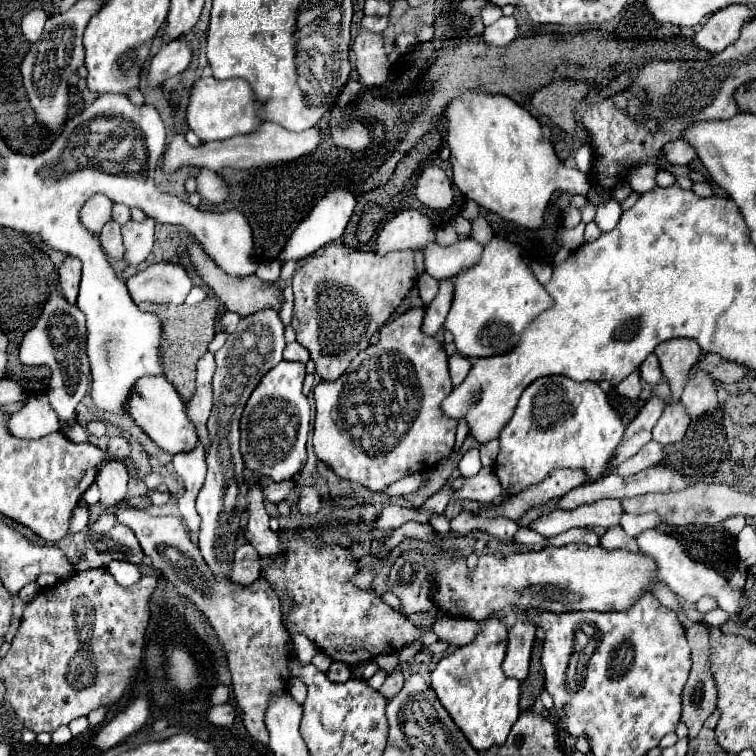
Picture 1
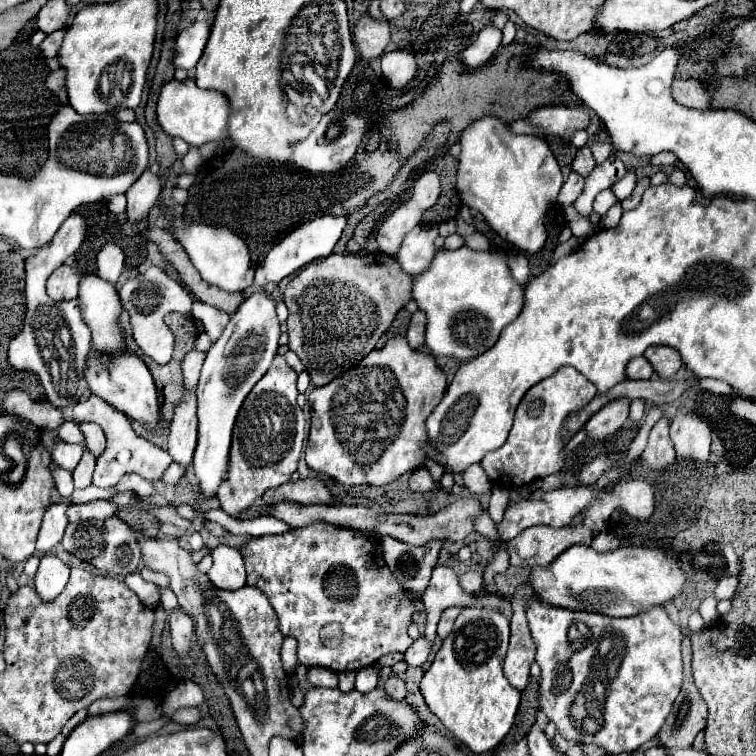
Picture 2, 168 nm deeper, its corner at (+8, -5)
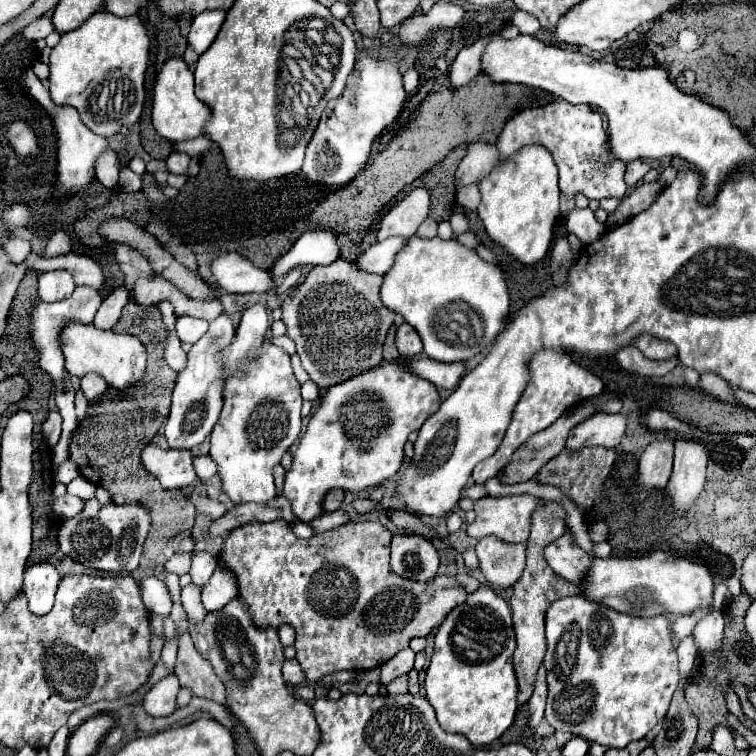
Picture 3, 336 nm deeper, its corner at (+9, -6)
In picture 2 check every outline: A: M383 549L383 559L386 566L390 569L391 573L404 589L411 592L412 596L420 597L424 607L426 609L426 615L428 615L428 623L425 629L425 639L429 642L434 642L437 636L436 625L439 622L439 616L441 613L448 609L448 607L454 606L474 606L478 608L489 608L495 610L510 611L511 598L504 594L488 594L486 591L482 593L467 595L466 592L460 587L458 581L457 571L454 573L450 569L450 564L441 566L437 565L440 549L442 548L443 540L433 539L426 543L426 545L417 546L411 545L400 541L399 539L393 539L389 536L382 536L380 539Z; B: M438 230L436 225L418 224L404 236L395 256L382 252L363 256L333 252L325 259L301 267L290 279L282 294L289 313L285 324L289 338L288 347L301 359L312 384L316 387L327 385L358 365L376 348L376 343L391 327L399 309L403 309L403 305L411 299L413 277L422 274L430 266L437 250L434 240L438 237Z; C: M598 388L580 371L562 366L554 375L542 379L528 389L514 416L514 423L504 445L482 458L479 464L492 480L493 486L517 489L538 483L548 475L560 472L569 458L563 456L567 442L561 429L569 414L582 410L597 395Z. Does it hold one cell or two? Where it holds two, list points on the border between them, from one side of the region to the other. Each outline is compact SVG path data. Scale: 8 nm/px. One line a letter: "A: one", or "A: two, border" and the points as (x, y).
A: two, border (437, 565), (431, 571), (427, 586), (420, 596)
B: two, border (395, 256), (397, 264), (412, 278)
C: one

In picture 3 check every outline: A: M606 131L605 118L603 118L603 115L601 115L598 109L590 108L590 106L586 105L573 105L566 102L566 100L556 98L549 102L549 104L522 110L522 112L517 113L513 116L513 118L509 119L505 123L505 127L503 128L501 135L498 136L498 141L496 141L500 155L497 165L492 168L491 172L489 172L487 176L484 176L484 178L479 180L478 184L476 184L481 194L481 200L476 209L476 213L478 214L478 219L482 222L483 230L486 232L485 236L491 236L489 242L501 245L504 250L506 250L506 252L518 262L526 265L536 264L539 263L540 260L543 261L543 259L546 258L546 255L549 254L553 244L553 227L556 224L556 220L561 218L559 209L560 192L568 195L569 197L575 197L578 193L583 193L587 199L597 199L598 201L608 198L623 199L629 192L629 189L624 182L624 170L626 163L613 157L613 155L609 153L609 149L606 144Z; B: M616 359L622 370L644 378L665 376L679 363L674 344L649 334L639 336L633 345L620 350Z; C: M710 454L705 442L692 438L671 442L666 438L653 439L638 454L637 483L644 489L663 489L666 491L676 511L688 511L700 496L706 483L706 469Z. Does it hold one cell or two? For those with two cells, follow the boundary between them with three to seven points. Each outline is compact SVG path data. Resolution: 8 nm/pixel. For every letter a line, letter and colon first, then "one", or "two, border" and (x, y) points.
A: two, border (498, 161), (522, 145), (542, 145), (551, 154), (556, 165), (560, 191)
B: two, border (633, 345), (650, 359), (663, 360), (677, 357)
C: two, border (674, 443), (673, 463), (665, 489)

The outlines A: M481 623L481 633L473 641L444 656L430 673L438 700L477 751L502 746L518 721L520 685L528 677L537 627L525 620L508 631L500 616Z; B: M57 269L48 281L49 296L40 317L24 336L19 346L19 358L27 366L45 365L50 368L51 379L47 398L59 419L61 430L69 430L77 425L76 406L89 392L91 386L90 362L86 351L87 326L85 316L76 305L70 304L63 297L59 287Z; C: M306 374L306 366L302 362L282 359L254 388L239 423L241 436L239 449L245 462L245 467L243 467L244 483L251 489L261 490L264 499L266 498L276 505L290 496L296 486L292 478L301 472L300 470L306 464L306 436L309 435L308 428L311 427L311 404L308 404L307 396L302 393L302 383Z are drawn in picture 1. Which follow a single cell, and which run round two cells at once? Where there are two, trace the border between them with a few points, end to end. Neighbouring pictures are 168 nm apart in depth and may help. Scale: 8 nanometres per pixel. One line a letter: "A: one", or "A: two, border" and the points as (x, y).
A: two, border (508, 631), (505, 654), (500, 667), (505, 675), (520, 681)
B: one
C: two, border (245, 467), (247, 466), (257, 474), (266, 475), (276, 482), (292, 480)

